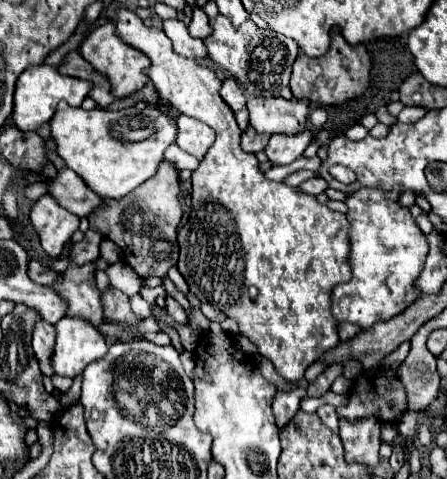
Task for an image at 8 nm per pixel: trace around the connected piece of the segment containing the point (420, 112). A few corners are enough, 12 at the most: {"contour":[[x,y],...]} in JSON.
{"contour":[[403,108],[397,122],[415,124],[425,116],[425,108]]}

